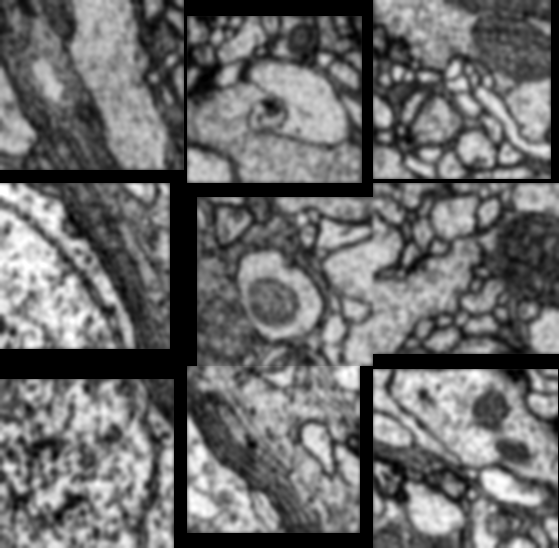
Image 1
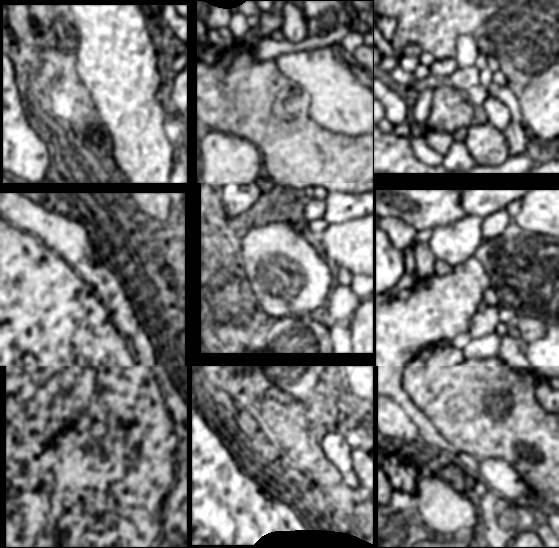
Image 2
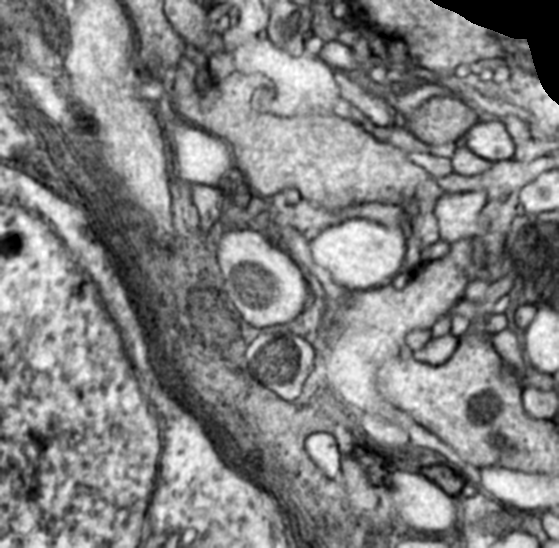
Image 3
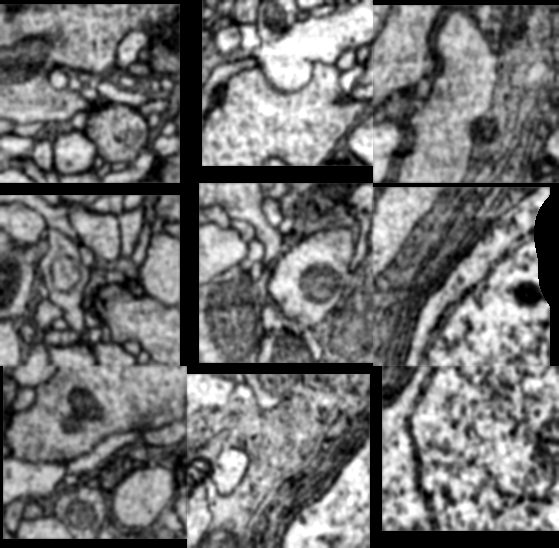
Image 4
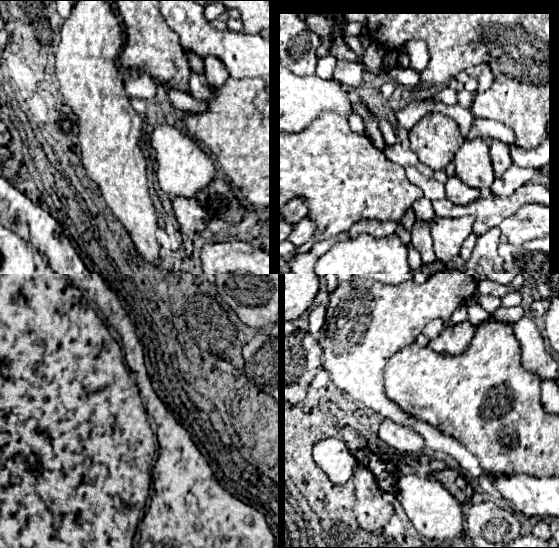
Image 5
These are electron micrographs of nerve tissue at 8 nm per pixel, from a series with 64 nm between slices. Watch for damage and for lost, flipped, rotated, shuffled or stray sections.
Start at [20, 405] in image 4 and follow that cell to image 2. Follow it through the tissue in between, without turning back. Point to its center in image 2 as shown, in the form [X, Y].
[553, 401]

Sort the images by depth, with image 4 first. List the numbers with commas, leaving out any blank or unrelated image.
4, 5, 3, 1, 2

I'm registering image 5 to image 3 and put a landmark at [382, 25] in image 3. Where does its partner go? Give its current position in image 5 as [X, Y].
[392, 42]

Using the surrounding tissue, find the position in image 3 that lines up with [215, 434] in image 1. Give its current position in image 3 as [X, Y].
[225, 441]

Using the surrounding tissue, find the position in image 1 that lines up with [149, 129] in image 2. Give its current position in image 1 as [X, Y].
[145, 112]

